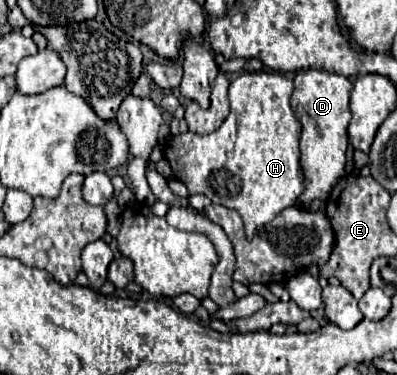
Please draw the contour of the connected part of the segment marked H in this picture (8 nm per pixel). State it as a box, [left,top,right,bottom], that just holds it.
[165,73,303,239]

